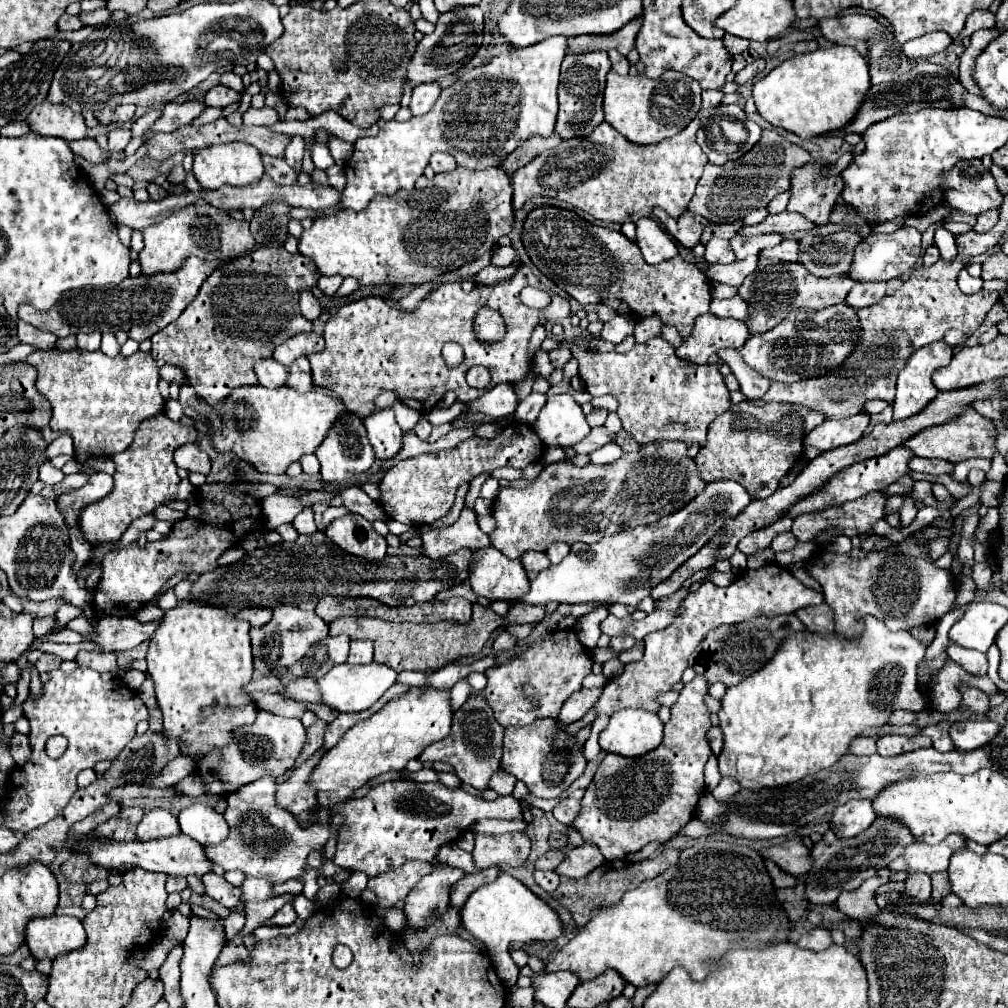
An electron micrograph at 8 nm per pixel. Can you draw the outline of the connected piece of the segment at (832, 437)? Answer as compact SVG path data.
M865 412L843 420L825 420L821 426L817 426L815 430L811 430L811 434L805 436L803 444L827 452L857 442L867 426L869 426L869 414Z

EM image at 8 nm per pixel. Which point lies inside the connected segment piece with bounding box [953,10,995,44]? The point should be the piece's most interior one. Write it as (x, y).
(980, 19)

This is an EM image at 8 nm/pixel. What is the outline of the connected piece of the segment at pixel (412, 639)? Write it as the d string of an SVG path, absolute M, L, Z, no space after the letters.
M525 602L511 604L505 616L499 616L481 604L473 604L473 618L467 626L459 626L455 622L395 624L395 622L383 622L379 618L363 616L363 618L337 618L335 622L329 624L329 636L347 634L351 640L371 640L375 644L375 662L383 662L397 672L403 672L403 670L425 672L429 668L445 666L447 662L453 662L455 658L479 654L489 634L499 626L513 626L513 624L525 624L525 622L537 624L543 620L543 616L545 616L545 606L531 606Z

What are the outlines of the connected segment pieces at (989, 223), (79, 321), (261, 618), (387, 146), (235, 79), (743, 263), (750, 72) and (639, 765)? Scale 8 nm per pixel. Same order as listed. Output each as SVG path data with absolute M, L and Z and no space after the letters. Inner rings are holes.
M997 210L983 212L983 214L977 218L977 224L973 226L973 230L975 230L975 232L989 232L989 230L997 224L997 218L999 218L999 212L997 212Z
M193 256L175 274L159 274L151 278L143 278L143 276L125 278L119 286L107 290L91 290L91 288L71 290L63 294L63 298L49 312L39 312L33 306L23 304L19 306L19 318L23 322L33 324L39 330L55 334L57 338L91 332L91 330L99 330L99 332L125 330L129 338L143 342L181 316L187 304L191 304L191 300L197 296L201 282L215 268L219 268L219 262L203 262Z
M245 608L235 614L239 620L247 620L251 626L265 626L271 620L271 610L269 608Z
M547 38L529 48L513 48L473 70L461 72L455 84L441 90L439 100L427 114L413 116L407 122L389 120L377 136L359 138L355 142L353 156L347 162L347 186L341 192L339 204L327 210L293 208L291 217L317 220L335 216L345 208L365 210L379 194L393 196L399 190L411 190L417 178L423 176L433 152L451 154L463 168L485 170L499 166L499 162L531 138L531 134L549 138L557 114L559 68L567 54L565 40L567 38ZM489 78L511 84L489 84Z
M225 72L225 74L221 74L219 82L221 82L223 86L229 86L229 88L237 90L237 92L243 92L243 82L241 82L241 76L237 76L237 74L233 74L233 72Z
M747 256L745 260L737 260L737 262L731 262L731 264L711 264L707 268L707 278L739 288L743 284L743 280L751 272L755 272L755 268L757 268L757 258Z
M759 58L759 60L755 60L753 64L747 64L741 72L737 72L735 82L737 82L737 84L745 84L745 82L753 80L753 78L763 70L763 68L765 68L765 60L763 60L763 58Z
M703 676L685 684L679 700L671 708L671 720L665 724L665 738L651 754L629 760L607 754L599 764L581 800L579 816L571 826L585 842L597 846L605 860L621 860L625 854L641 850L651 840L667 842L693 818L695 806L705 794L703 768L711 756L705 738L711 726L709 710L703 702L707 688L709 684Z

